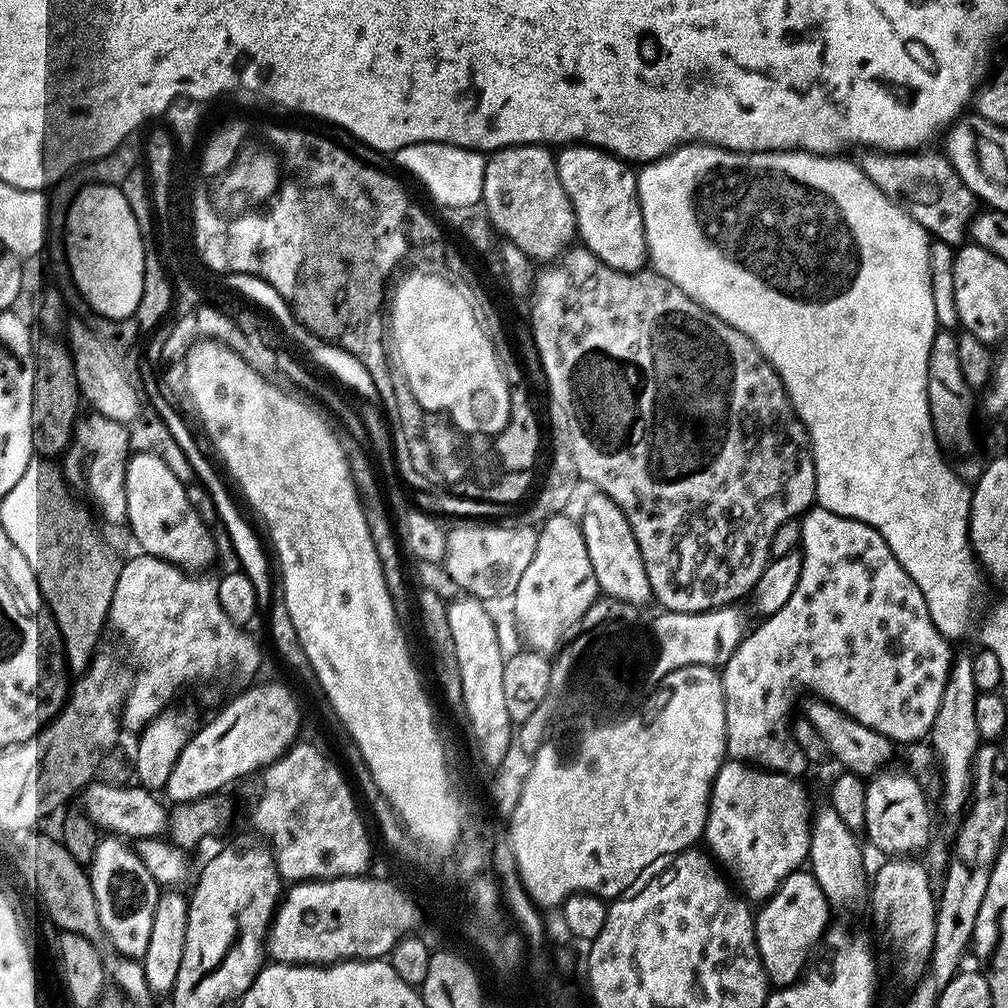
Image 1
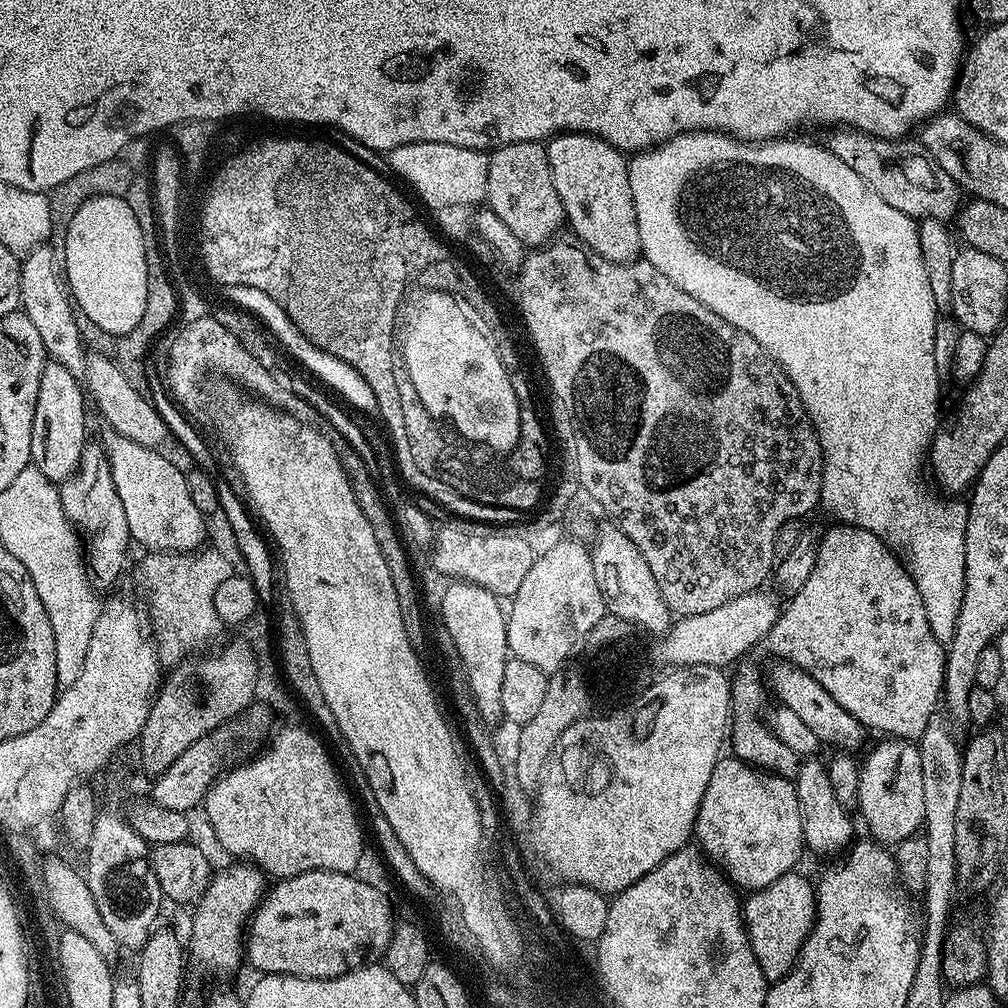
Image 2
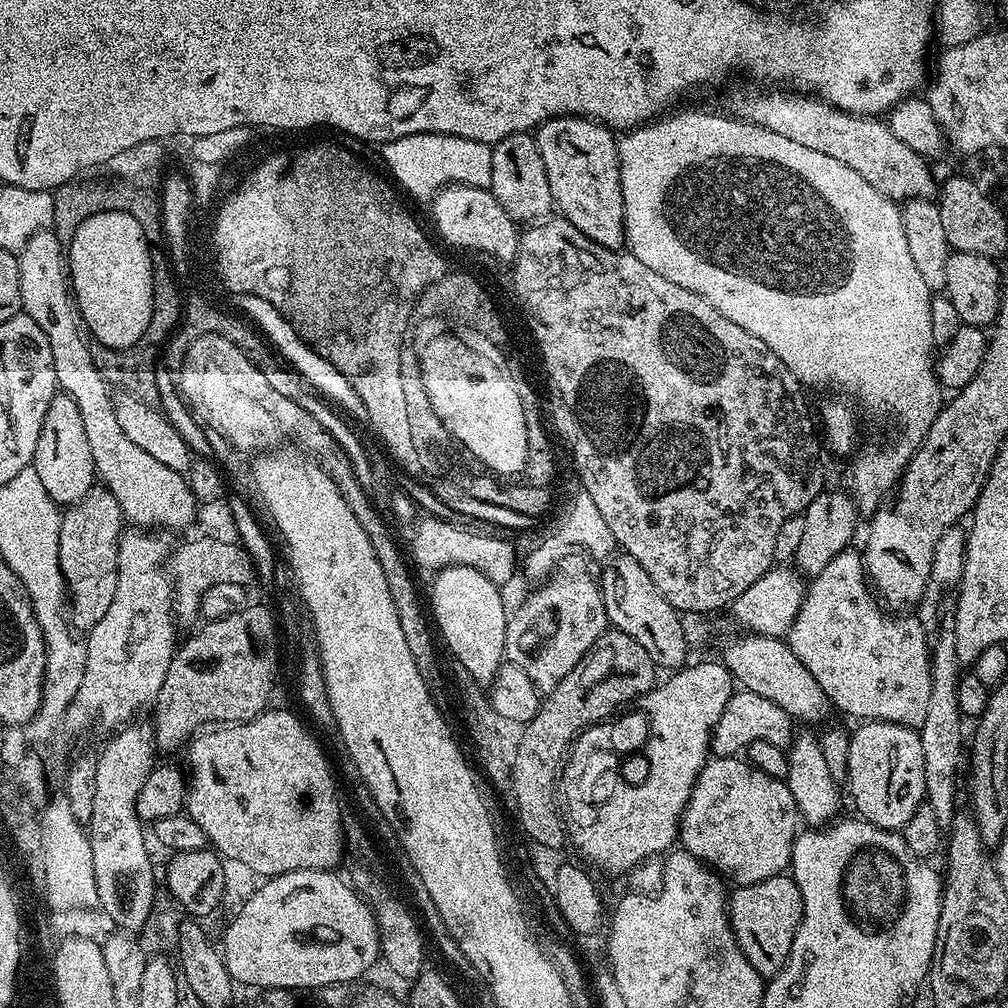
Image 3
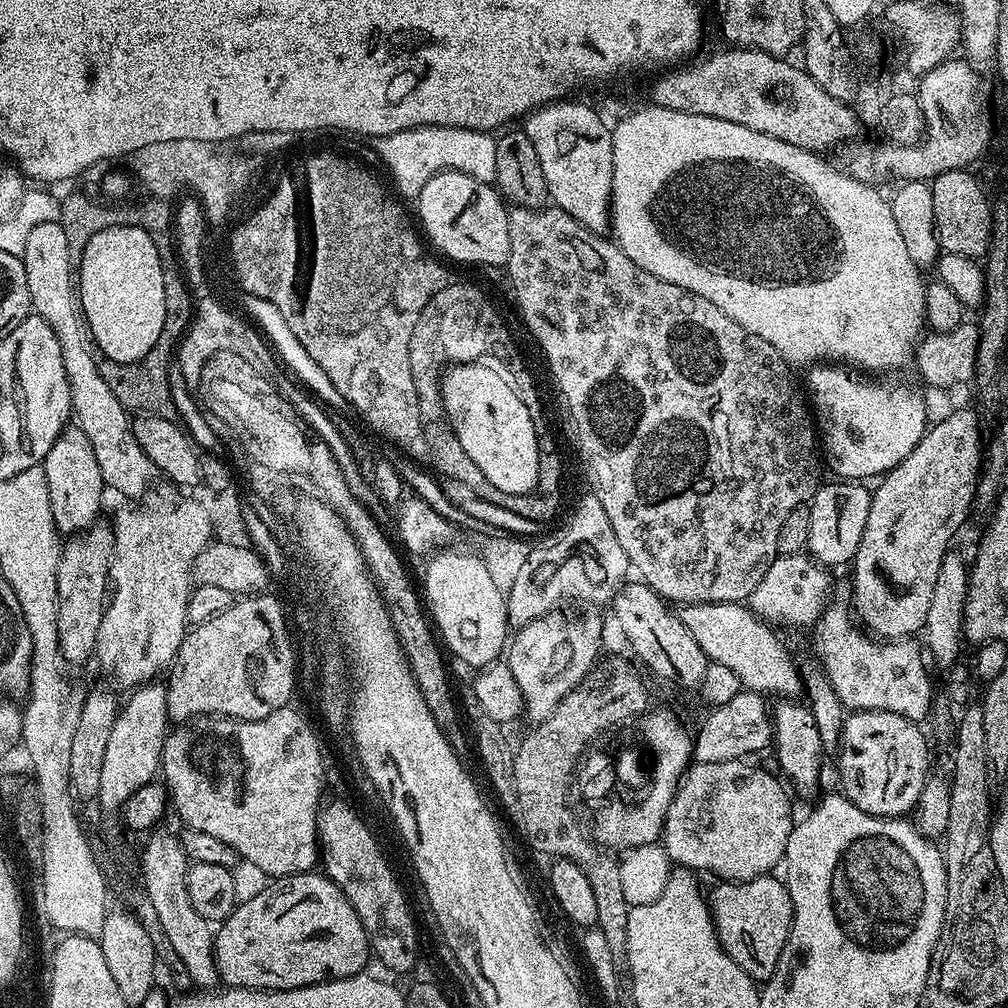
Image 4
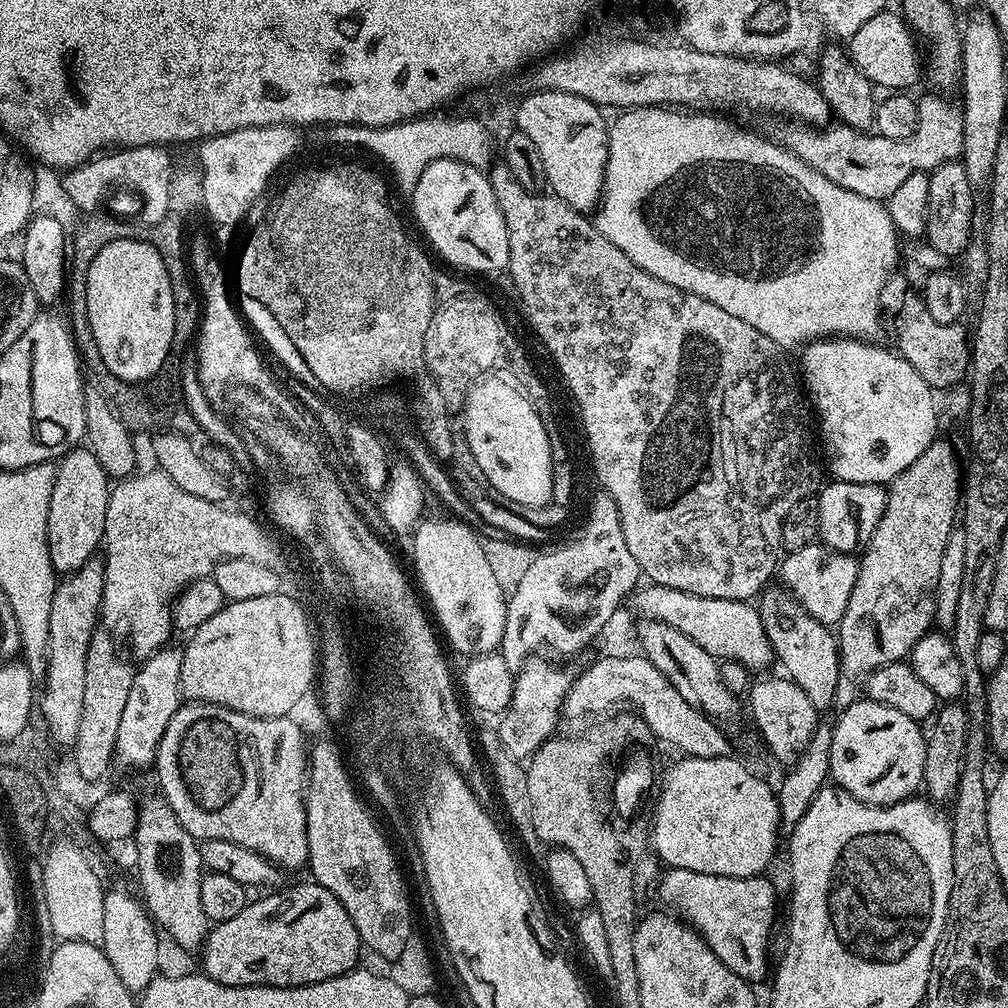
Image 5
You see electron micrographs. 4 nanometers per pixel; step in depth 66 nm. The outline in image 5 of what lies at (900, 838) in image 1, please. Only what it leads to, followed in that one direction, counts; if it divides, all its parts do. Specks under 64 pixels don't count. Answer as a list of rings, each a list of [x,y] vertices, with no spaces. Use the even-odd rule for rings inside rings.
[[[857,698],[839,715],[831,725],[831,783],[863,804],[877,804],[879,808],[915,797],[924,783],[925,729],[902,710],[867,698]]]

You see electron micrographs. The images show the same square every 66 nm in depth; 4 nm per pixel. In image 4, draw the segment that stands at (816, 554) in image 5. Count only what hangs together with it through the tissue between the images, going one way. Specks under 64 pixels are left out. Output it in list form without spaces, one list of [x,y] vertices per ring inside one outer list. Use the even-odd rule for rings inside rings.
[[[795,552],[789,556],[777,555],[770,570],[766,570],[762,582],[754,586],[752,595],[746,601],[747,607],[765,624],[790,624],[794,628],[800,628],[803,624],[815,625],[830,603],[828,591],[832,588],[832,580],[828,577],[828,572],[825,565],[817,564],[807,554]]]

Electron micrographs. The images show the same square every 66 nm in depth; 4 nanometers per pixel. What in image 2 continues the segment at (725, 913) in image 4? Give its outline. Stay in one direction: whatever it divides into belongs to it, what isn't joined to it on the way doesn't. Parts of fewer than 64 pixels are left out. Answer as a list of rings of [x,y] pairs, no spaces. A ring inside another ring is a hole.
[[[793,870],[782,874],[778,882],[755,889],[749,895],[752,897],[745,899],[742,904],[748,941],[754,950],[754,958],[758,958],[758,966],[762,966],[762,974],[769,982],[781,980],[792,971],[816,921],[816,889],[811,879],[808,881],[798,873]]]

